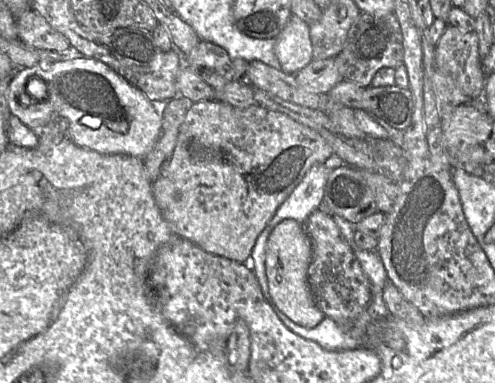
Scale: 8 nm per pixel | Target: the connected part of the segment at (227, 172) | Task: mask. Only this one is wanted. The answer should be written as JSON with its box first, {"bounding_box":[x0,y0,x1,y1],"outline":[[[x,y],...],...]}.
{"bounding_box":[152,99,332,262],"outline":[[[218,99],[193,103],[181,125],[174,152],[159,176],[152,181],[155,202],[163,218],[172,226],[176,235],[185,237],[207,252],[224,256],[239,262],[249,262],[254,244],[278,207],[302,181],[307,171],[315,164],[332,164],[332,147],[319,131],[304,125],[279,111],[267,109],[259,104],[246,108],[234,107]]]}

